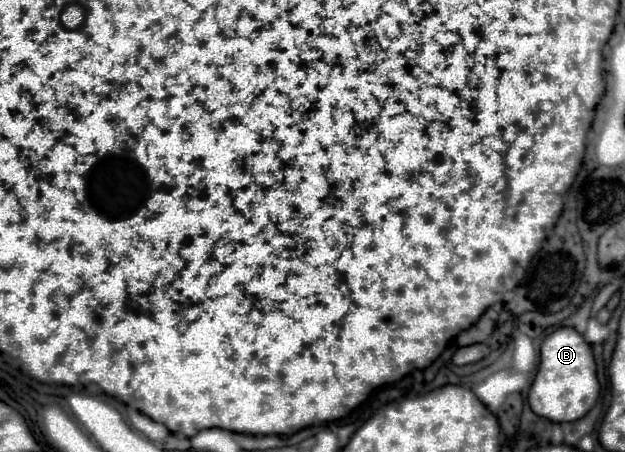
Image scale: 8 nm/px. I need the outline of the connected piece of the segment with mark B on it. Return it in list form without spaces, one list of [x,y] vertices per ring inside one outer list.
[[[559,327],[541,343],[539,371],[529,389],[527,401],[533,413],[553,423],[571,423],[589,413],[599,397],[599,381],[595,373],[595,359],[591,345],[571,327]]]

